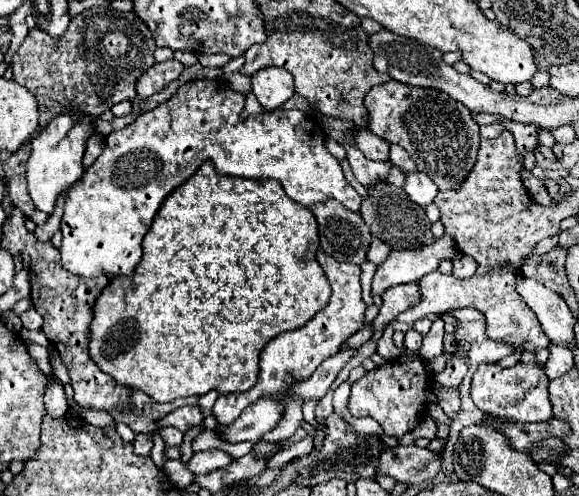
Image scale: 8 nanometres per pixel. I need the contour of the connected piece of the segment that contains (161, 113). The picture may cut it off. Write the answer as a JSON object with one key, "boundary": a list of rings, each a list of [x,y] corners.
{"boundary":[[[191,80],[191,82],[185,82],[167,102],[159,104],[157,108],[149,110],[149,112],[143,112],[135,118],[133,124],[121,128],[121,130],[115,130],[111,132],[107,138],[105,138],[105,148],[101,152],[101,156],[85,170],[83,178],[79,184],[75,184],[69,194],[67,194],[67,200],[65,200],[65,212],[63,212],[63,218],[61,218],[61,232],[63,232],[63,244],[61,244],[61,262],[63,262],[63,268],[69,270],[71,274],[75,276],[81,276],[81,278],[99,278],[99,276],[107,276],[107,278],[113,278],[113,276],[131,276],[137,268],[137,264],[141,262],[141,256],[143,256],[143,248],[141,248],[141,242],[145,238],[145,234],[149,232],[149,226],[153,222],[153,216],[157,214],[161,202],[167,198],[167,194],[171,194],[179,184],[183,184],[191,174],[195,174],[195,170],[205,162],[205,160],[213,160],[215,162],[215,168],[219,174],[229,174],[229,176],[243,176],[243,178],[273,178],[273,180],[279,180],[285,194],[295,200],[297,204],[305,206],[305,208],[311,208],[313,204],[317,202],[325,202],[325,200],[337,200],[341,202],[345,208],[353,210],[353,212],[359,212],[359,206],[361,206],[361,196],[347,184],[347,180],[343,178],[343,172],[341,172],[341,164],[335,156],[331,156],[331,152],[327,150],[325,146],[325,140],[327,136],[323,134],[323,128],[319,126],[319,122],[315,122],[311,116],[307,116],[305,112],[301,110],[275,110],[271,114],[259,114],[259,116],[247,116],[241,120],[241,112],[245,110],[245,94],[241,92],[235,92],[231,88],[225,88],[225,82],[219,82],[219,80]]]}

